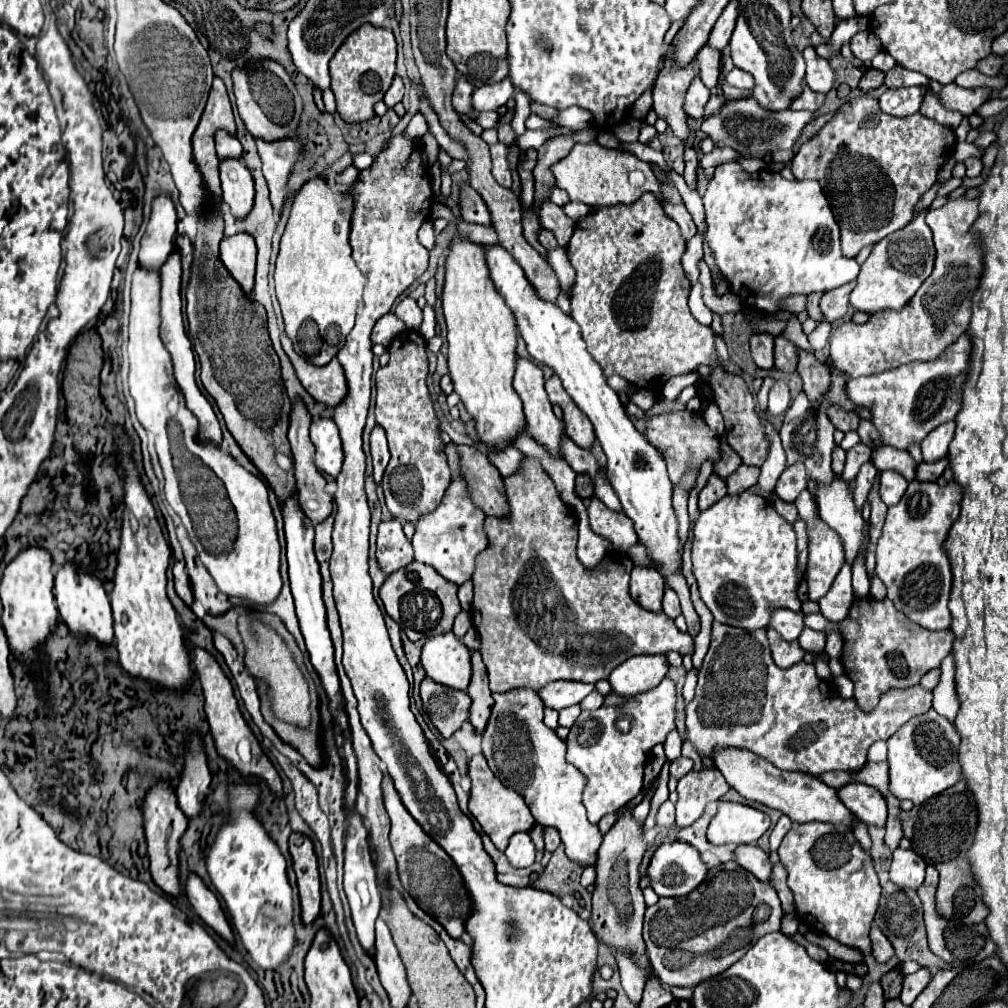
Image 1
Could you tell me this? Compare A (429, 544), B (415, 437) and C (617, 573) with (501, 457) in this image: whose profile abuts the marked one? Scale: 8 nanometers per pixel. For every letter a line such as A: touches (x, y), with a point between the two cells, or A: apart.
A: apart
B: apart
C: touches (516, 469)

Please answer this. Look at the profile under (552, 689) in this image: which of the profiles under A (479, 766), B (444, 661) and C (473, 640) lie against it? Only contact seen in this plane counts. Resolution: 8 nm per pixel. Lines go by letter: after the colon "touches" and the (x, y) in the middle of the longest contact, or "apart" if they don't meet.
A: apart
B: apart
C: apart

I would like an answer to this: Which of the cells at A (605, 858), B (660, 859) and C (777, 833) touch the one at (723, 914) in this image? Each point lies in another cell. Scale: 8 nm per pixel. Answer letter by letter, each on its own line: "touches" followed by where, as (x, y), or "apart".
A: touches (645, 950)
B: touches (691, 892)
C: apart

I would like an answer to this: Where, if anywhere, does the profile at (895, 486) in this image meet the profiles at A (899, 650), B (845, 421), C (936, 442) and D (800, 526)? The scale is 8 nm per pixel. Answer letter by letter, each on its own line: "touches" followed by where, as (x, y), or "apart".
A: apart
B: apart
C: apart
D: apart

